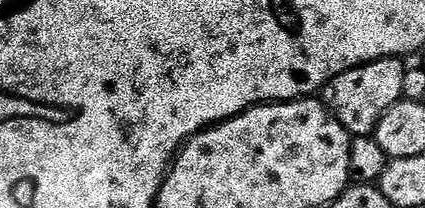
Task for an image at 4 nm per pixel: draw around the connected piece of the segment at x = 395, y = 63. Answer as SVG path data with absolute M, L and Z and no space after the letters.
M387 56L385 60L371 60L368 64L354 70L346 70L333 76L322 89L322 103L336 121L351 137L370 136L375 133L382 114L390 110L398 101L404 99L402 78L406 64L403 59Z

